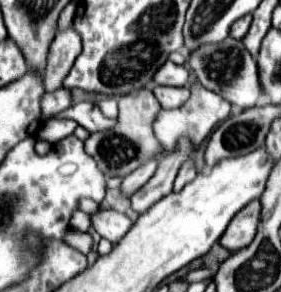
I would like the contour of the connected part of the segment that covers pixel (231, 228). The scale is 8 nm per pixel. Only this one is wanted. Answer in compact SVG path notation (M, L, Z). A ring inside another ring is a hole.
M250 201L248 207L244 207L228 225L224 235L220 237L220 245L228 251L244 249L248 241L256 235L256 227L260 221L260 201Z

